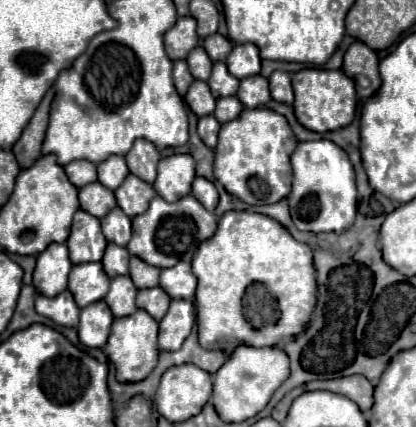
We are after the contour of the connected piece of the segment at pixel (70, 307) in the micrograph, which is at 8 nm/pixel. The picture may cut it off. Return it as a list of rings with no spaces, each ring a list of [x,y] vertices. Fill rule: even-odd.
[[[67,289],[63,293],[55,295],[55,297],[45,297],[45,295],[39,293],[35,297],[35,311],[39,315],[43,315],[43,317],[49,317],[57,325],[77,327],[79,309],[77,309],[77,305],[73,301],[73,295]]]

